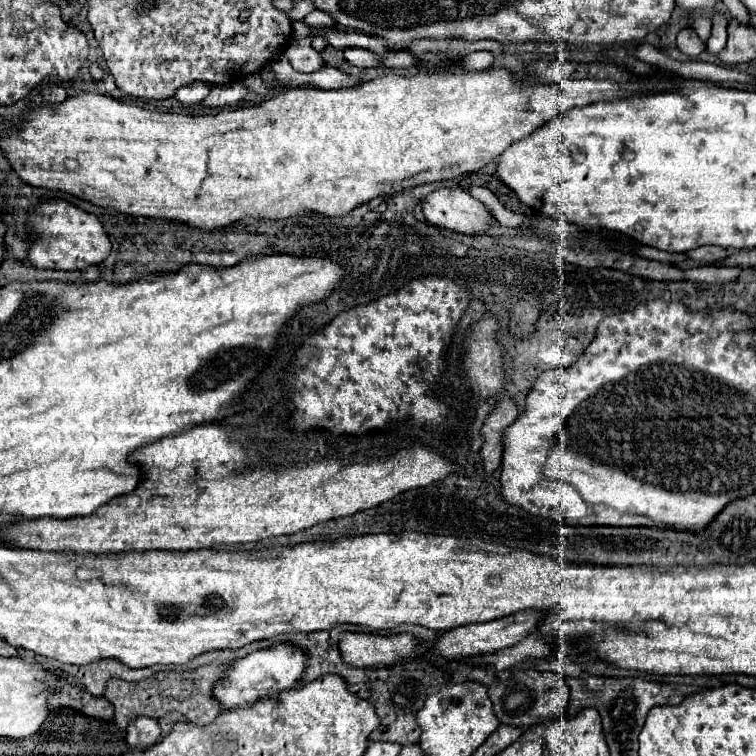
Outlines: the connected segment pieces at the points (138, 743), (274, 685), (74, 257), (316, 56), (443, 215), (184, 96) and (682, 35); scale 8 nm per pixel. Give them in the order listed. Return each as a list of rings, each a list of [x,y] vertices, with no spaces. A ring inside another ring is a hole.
[[[150,717],[134,719],[128,725],[126,741],[128,741],[128,745],[132,749],[148,749],[148,747],[152,747],[154,743],[160,741],[160,725],[158,725],[158,721],[150,719]]]
[[[278,643],[268,649],[254,651],[238,661],[232,661],[232,665],[224,673],[224,677],[212,687],[212,697],[214,697],[214,701],[220,703],[222,709],[252,705],[266,695],[280,693],[284,689],[294,687],[294,683],[298,683],[302,671],[306,669],[306,663],[308,663],[308,657],[304,655],[304,651],[290,643]]]
[[[48,201],[36,207],[36,213],[28,217],[26,225],[36,231],[36,239],[28,251],[28,259],[38,269],[62,269],[62,271],[82,271],[90,265],[102,265],[112,251],[112,243],[96,219],[68,201]]]
[[[310,33],[310,47],[302,47],[302,45],[298,45],[296,41],[292,41],[292,43],[288,45],[288,49],[284,51],[284,55],[286,55],[288,61],[290,61],[290,65],[292,65],[296,71],[300,71],[300,73],[314,73],[314,71],[318,71],[318,69],[324,65],[320,53],[312,49],[312,39],[314,39],[314,35],[316,35],[316,33]]]
[[[438,189],[422,199],[422,211],[430,225],[462,235],[488,233],[494,217],[490,209],[474,199],[468,189]]]
[[[194,83],[194,85],[186,85],[186,87],[180,87],[178,93],[176,93],[176,99],[184,105],[194,105],[194,103],[200,103],[206,99],[210,87],[202,87],[200,83]]]
[[[684,27],[676,37],[676,46],[682,53],[690,55],[700,55],[700,39],[698,37],[692,37],[692,29],[690,27]]]

